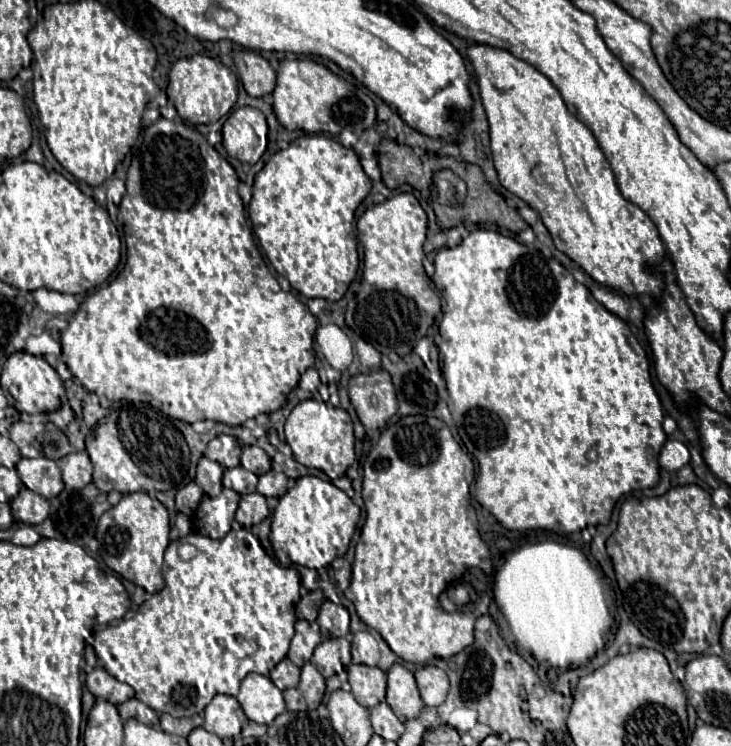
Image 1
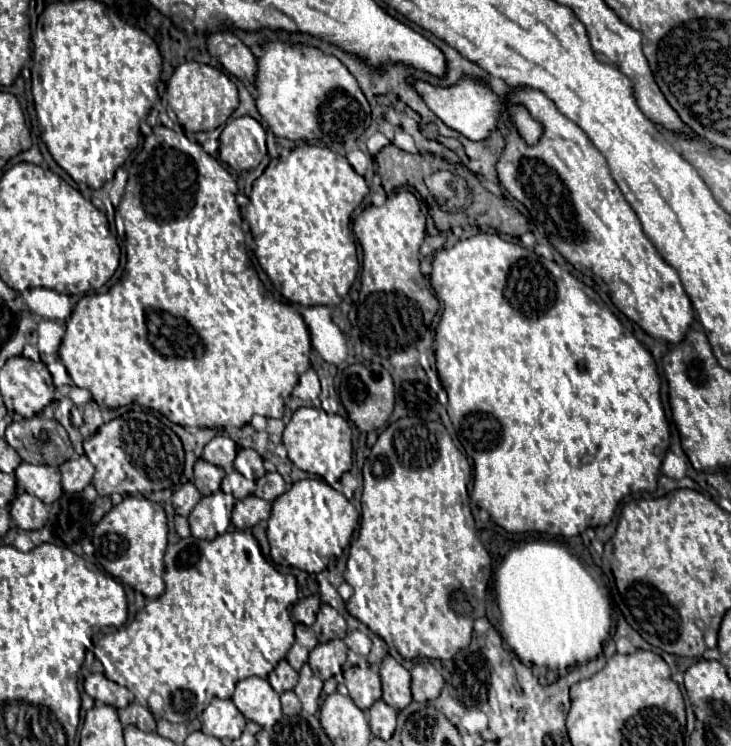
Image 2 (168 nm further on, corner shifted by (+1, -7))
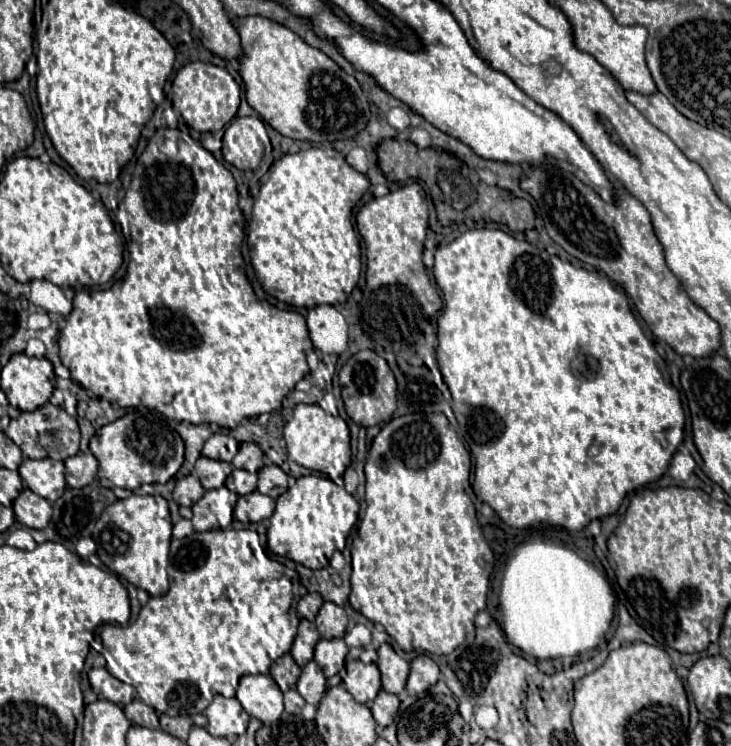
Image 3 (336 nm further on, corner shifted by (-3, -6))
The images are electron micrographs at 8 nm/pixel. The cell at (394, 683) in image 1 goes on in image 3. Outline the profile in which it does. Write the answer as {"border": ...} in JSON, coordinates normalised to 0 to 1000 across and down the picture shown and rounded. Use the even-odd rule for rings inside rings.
{"border":[[[523,862],[517,870],[517,897],[523,902],[523,924],[539,932],[547,932],[555,921],[561,891],[550,883],[531,862]]]}

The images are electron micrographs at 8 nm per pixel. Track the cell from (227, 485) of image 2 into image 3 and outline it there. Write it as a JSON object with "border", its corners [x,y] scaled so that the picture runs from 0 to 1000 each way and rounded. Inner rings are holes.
{"border":[[[320,629],[312,638],[308,651],[326,664],[339,664],[345,658],[350,658],[350,634],[339,634],[334,629]]]}

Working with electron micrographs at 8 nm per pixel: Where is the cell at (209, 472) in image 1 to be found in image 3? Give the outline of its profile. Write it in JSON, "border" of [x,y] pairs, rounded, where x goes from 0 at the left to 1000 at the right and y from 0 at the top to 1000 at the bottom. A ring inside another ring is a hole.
{"border":[[[274,613],[268,618],[268,626],[265,626],[265,634],[271,637],[274,647],[279,655],[298,655],[306,650],[309,639],[315,637],[320,626],[315,621],[306,621],[306,618],[293,618],[293,615],[285,615],[285,613]]]}

